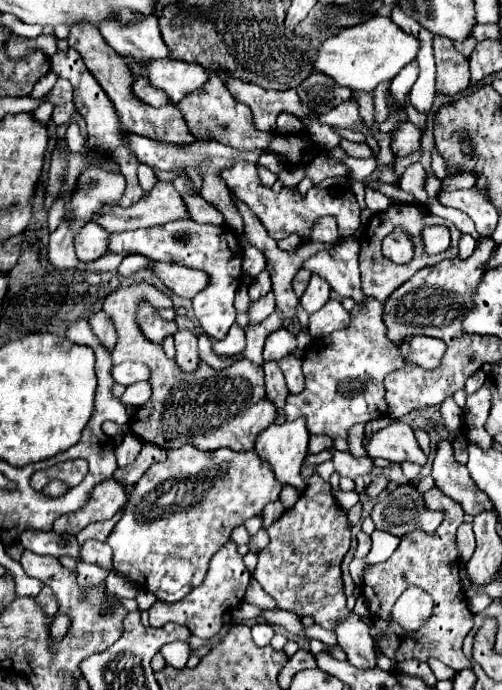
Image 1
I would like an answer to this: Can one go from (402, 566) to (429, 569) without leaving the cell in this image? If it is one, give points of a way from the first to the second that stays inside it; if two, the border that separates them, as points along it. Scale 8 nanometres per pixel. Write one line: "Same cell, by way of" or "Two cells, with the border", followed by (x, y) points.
Same cell, by way of (415, 568)

